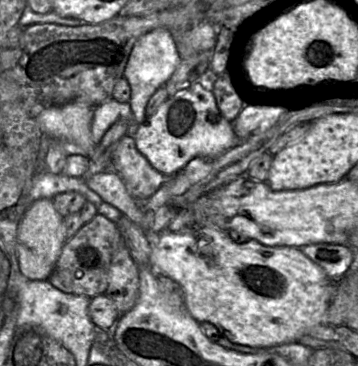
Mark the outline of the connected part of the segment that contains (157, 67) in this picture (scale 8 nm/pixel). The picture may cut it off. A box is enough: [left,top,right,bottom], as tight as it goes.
[91,28,181,144]

